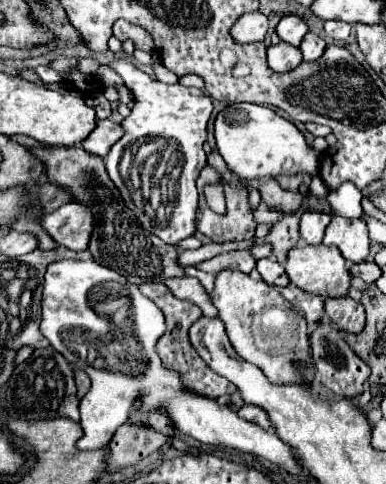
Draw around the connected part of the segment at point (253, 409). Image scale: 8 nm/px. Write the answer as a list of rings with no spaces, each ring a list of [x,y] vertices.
[[[244,405],[244,407],[238,411],[238,415],[240,415],[242,419],[246,419],[246,421],[252,421],[252,423],[264,427],[266,431],[274,431],[274,427],[272,427],[266,411],[264,411],[262,407],[258,407],[258,405]]]

